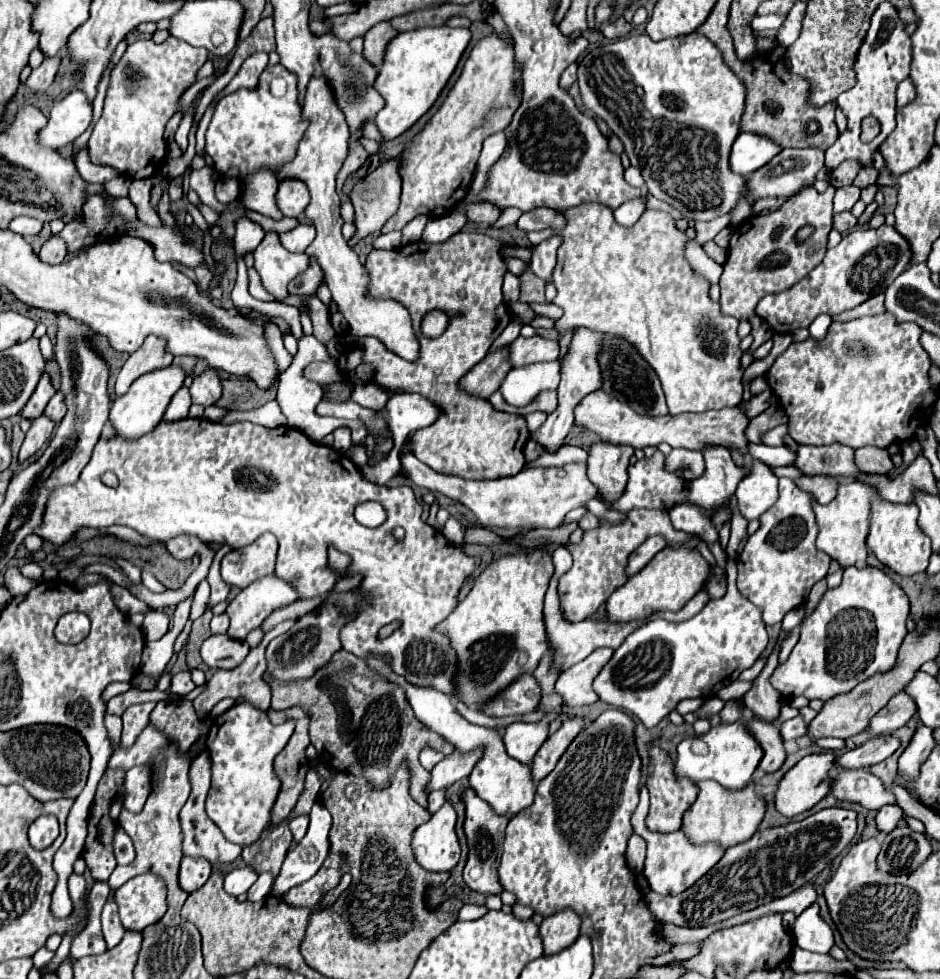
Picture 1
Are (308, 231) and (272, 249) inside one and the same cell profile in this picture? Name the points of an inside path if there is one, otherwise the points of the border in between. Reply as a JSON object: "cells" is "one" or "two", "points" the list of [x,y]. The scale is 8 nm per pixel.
{"cells":"two","points":[[279,235],[279,239],[281,239],[282,246],[285,246],[291,253],[305,253]]}

